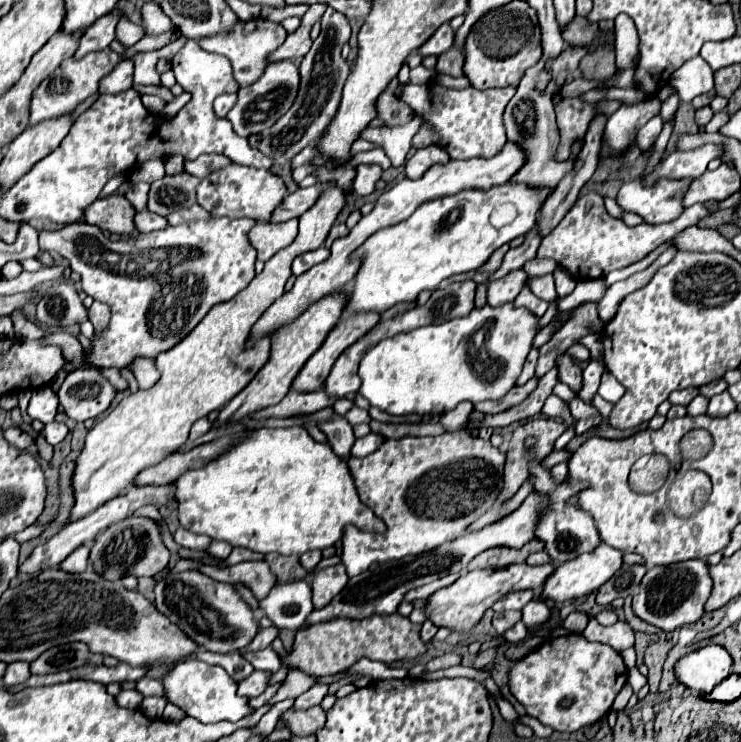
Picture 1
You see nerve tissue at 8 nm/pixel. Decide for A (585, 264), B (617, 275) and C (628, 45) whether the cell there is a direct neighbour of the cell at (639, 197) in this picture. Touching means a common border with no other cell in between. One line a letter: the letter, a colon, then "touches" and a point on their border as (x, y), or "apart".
A: touches (664, 222)
B: apart
C: apart

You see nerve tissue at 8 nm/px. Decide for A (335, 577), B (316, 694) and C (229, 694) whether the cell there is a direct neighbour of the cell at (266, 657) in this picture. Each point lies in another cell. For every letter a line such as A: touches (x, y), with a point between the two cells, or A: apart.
A: apart
B: apart
C: apart

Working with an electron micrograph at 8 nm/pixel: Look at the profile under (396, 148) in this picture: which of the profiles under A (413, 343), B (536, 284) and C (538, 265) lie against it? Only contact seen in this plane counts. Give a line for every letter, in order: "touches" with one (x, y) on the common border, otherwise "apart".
A: apart
B: apart
C: apart

